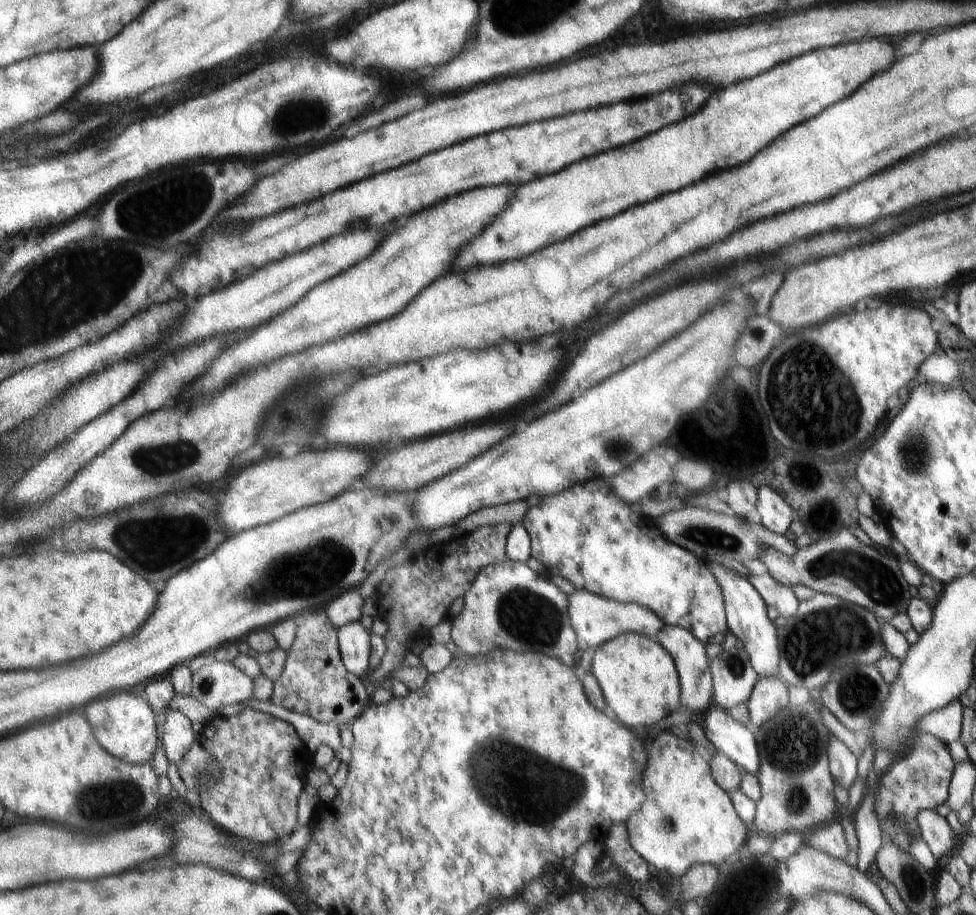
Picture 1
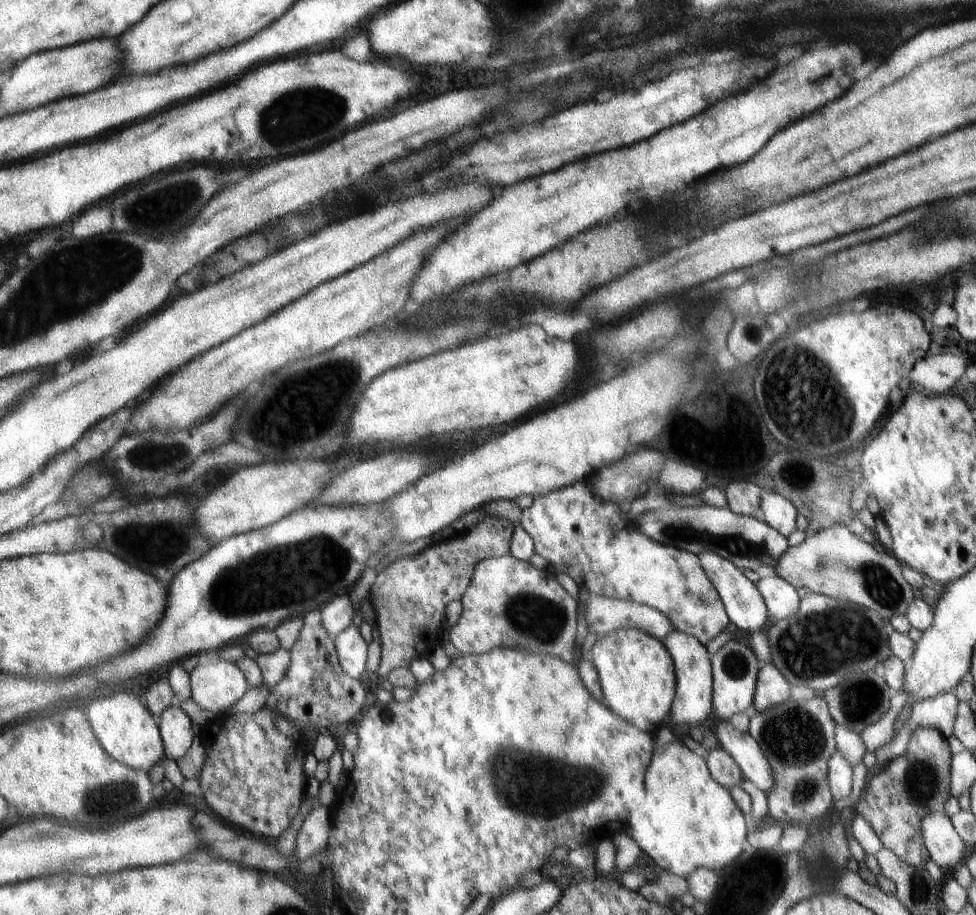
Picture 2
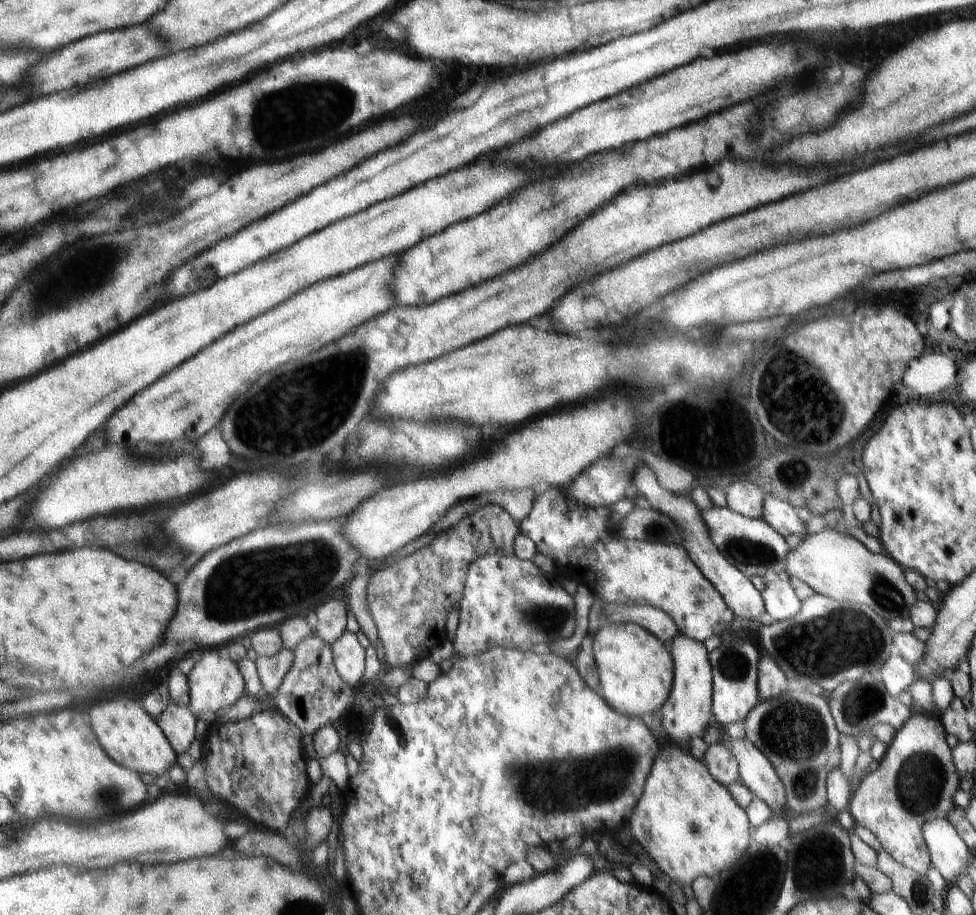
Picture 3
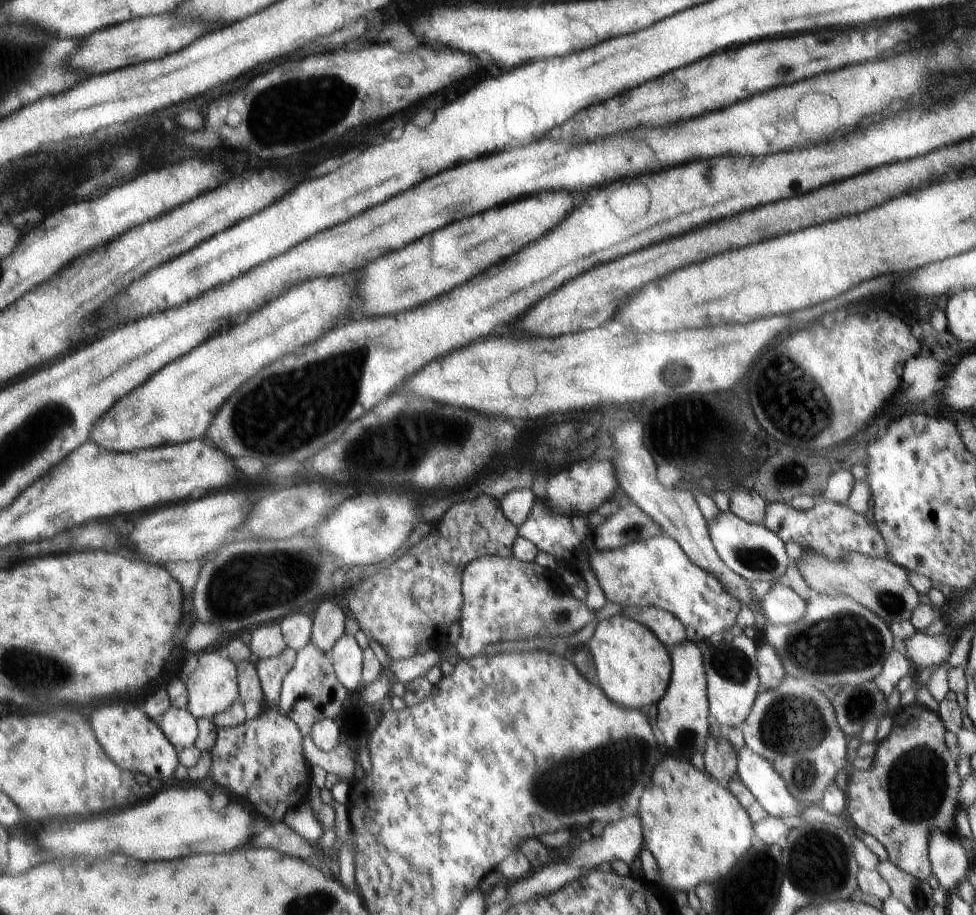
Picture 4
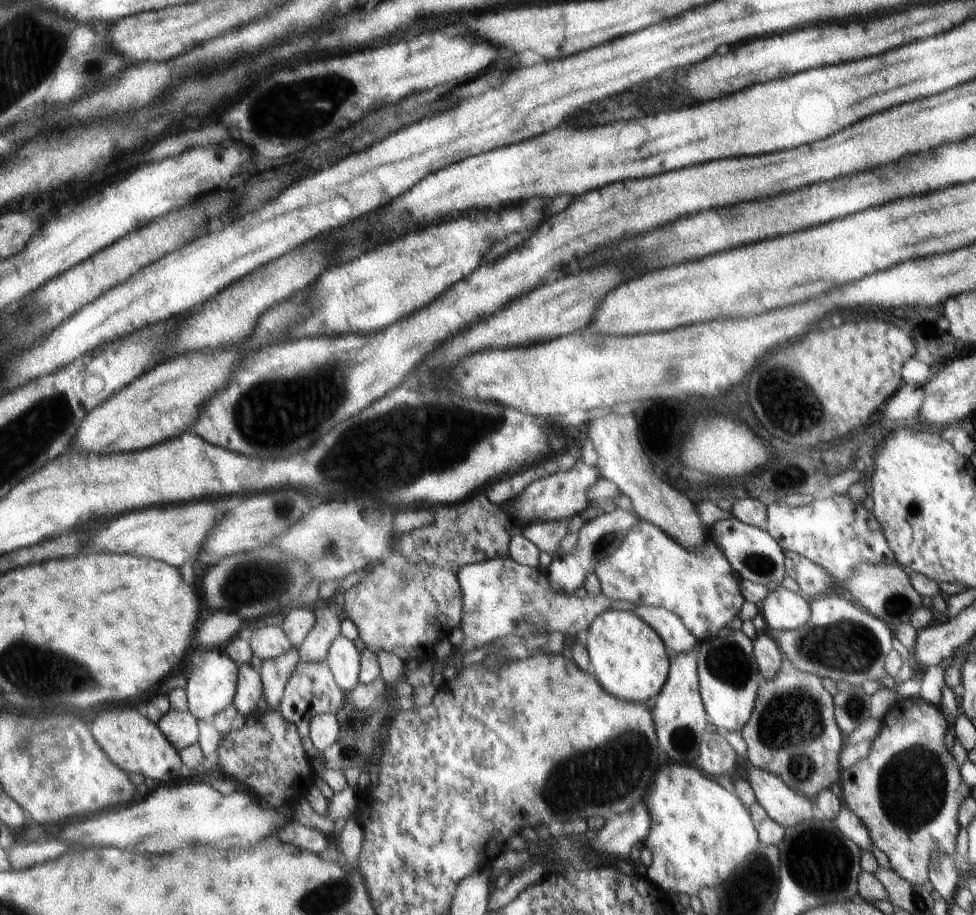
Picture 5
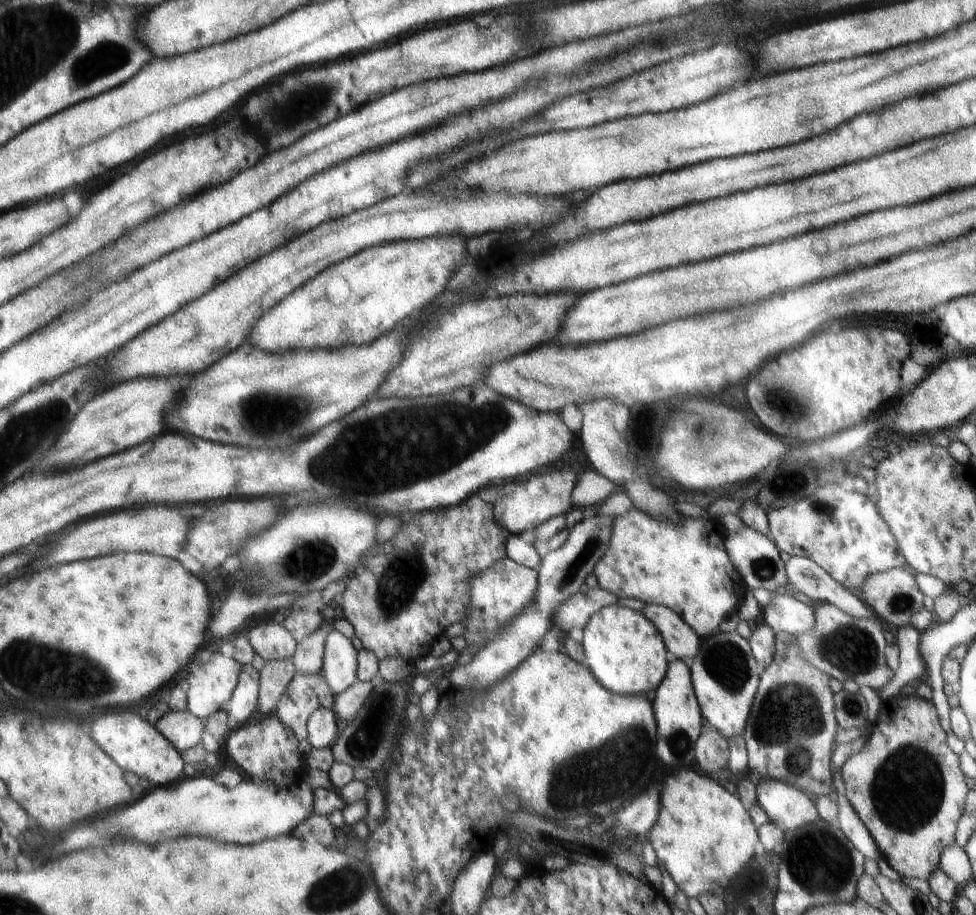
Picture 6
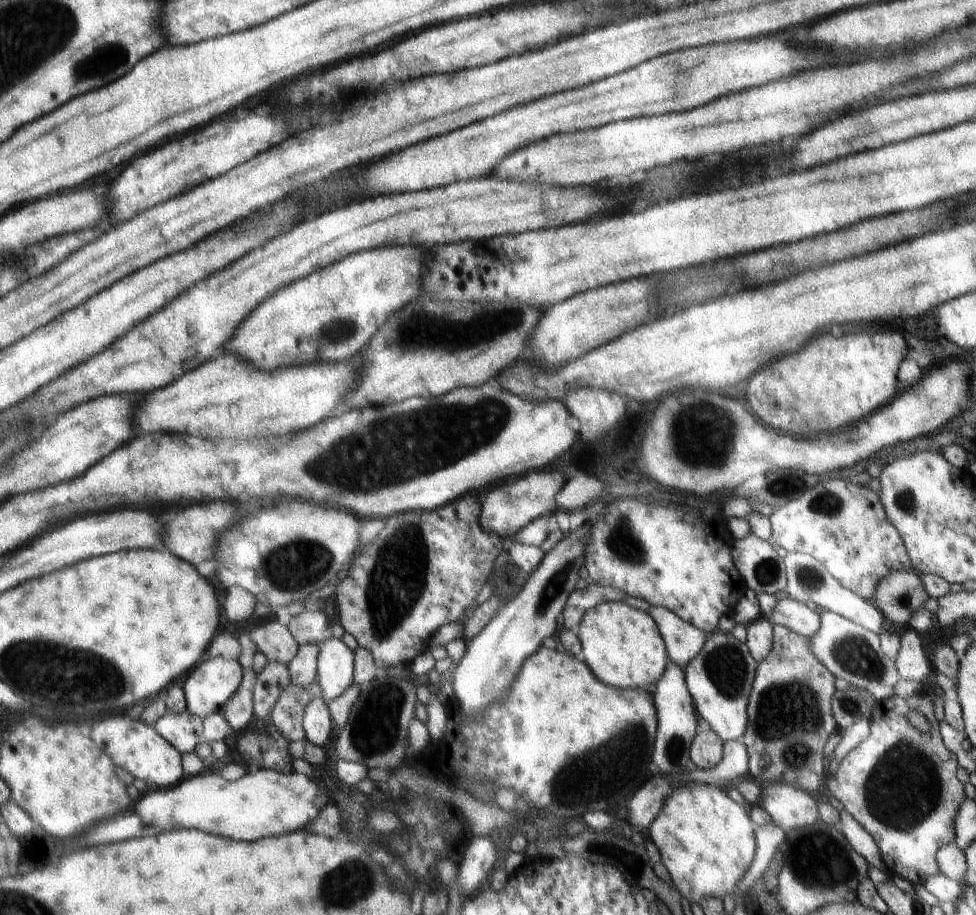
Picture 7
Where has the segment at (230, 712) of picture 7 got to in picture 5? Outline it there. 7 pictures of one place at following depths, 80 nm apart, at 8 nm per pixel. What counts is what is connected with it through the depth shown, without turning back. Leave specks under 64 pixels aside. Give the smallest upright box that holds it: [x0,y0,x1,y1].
[234,663,263,716]

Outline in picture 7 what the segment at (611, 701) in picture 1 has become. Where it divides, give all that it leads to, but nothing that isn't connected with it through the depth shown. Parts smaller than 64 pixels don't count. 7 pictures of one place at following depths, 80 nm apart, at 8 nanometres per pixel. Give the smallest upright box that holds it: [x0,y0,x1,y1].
[578,601,670,689]

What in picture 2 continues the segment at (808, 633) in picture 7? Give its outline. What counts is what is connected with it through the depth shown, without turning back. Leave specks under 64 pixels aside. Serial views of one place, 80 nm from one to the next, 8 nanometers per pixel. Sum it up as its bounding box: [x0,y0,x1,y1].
[755,575,800,621]

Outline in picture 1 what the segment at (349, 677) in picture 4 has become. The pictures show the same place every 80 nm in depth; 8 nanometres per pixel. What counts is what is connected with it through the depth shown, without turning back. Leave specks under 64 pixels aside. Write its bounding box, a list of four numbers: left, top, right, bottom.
[338,621,371,676]

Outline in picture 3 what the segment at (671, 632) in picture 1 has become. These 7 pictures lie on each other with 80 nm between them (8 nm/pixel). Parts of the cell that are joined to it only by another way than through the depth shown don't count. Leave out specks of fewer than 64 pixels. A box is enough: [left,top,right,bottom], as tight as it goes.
[658,633,713,751]

